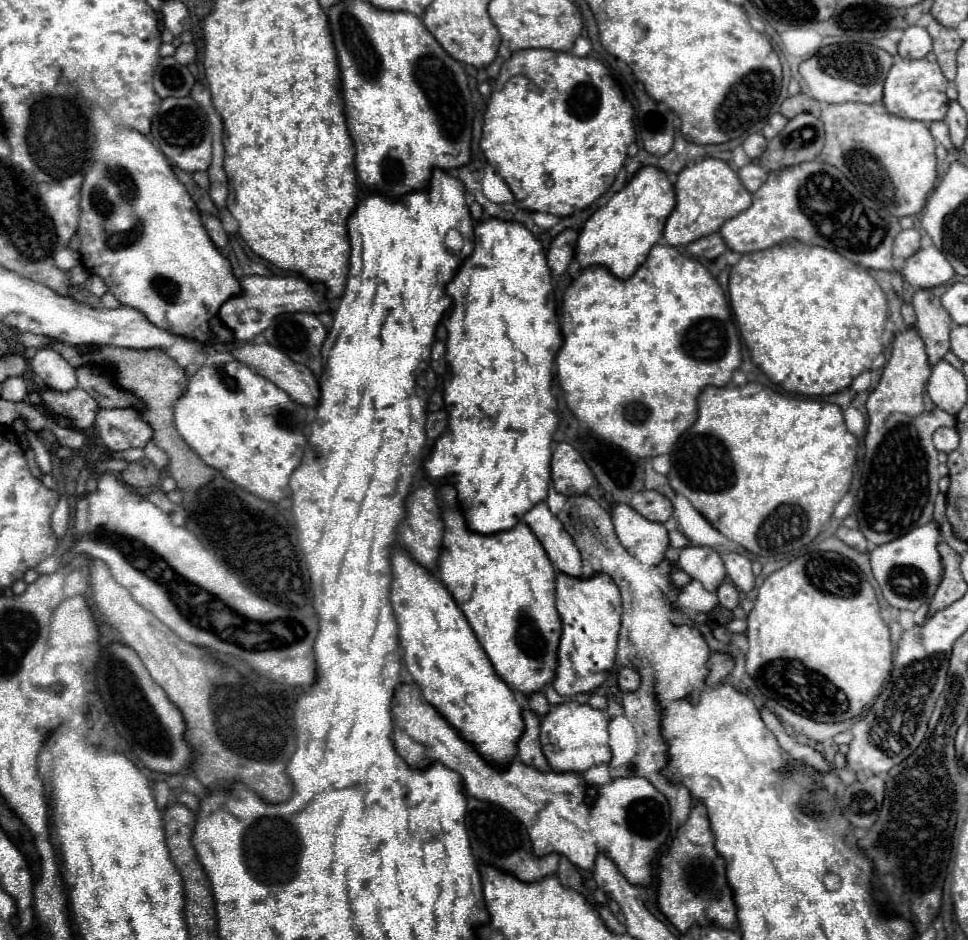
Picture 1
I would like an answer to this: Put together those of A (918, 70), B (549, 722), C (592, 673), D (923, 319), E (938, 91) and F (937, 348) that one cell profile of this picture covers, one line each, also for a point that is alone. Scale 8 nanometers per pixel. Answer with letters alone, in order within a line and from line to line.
A E
B
C
D F

